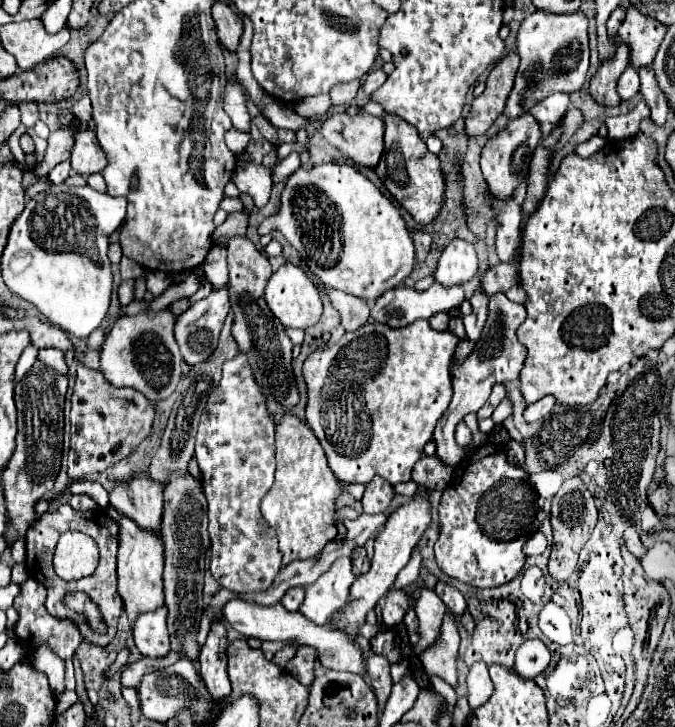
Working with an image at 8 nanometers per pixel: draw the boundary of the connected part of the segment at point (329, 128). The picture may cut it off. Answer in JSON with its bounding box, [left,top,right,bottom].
[318,114,384,168]

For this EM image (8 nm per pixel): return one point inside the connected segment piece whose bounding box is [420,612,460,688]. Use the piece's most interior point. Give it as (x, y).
(439, 659)

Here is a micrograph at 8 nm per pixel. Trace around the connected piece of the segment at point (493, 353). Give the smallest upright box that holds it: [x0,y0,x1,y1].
[432,294,526,466]

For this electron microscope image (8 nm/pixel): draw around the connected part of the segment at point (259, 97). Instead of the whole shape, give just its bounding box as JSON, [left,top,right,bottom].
[236,16,310,132]

